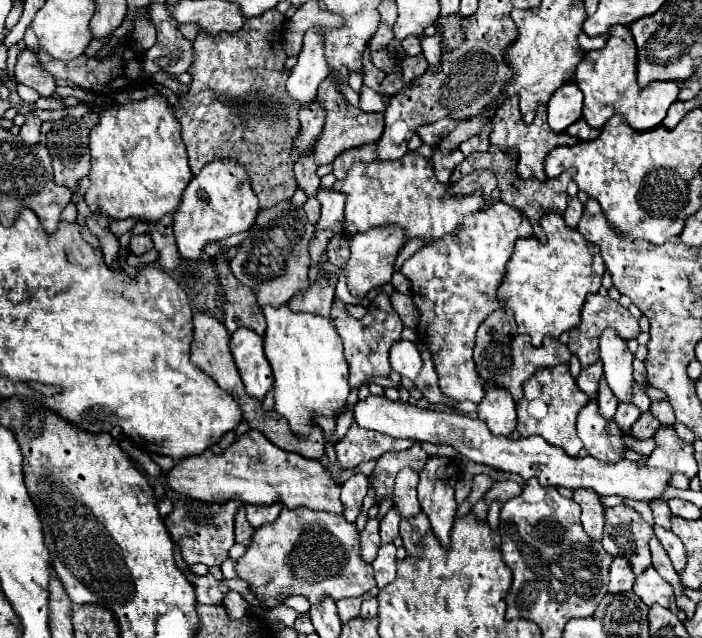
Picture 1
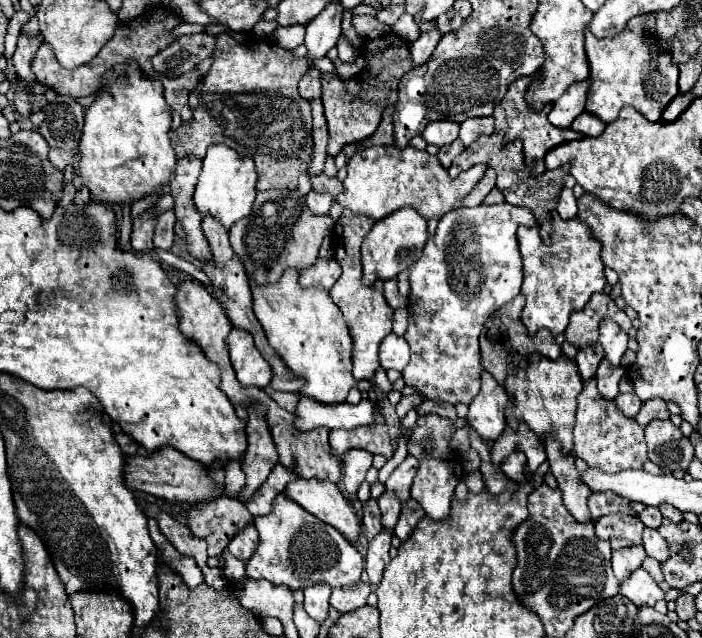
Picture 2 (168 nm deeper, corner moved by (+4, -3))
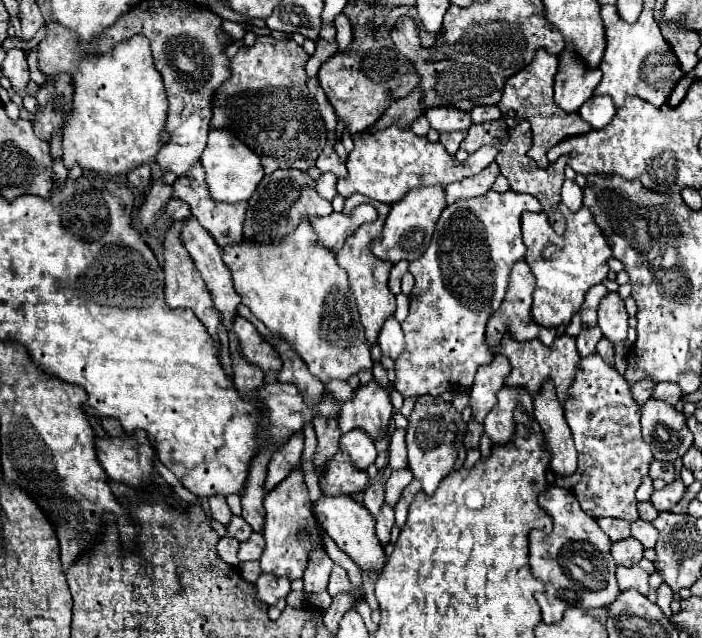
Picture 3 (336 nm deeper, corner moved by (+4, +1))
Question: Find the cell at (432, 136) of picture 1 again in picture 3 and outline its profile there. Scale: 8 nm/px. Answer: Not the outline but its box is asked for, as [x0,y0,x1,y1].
[424,108,470,132]

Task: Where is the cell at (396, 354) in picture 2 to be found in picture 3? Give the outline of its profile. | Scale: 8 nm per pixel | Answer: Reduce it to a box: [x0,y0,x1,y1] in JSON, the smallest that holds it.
[378,316,404,360]

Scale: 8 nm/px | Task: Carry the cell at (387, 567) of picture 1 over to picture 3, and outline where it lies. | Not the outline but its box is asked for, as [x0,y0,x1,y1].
[376,504,394,546]

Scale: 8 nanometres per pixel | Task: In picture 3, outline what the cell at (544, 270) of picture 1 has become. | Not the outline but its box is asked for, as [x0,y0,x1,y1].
[522,204,612,328]

